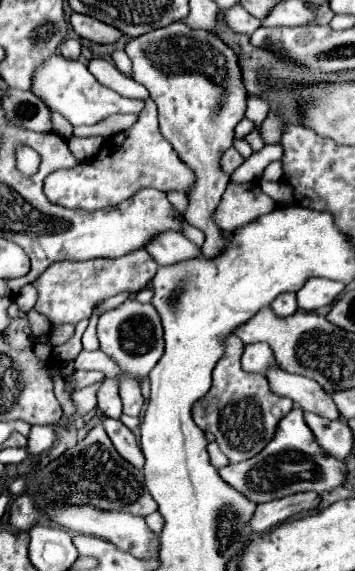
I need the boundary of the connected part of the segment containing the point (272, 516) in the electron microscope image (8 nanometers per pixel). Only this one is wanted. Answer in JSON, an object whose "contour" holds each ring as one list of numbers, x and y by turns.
{"contour":[[318,492,292,494,292,496,278,498,278,500,266,502,266,504,258,504,248,526,252,528,252,532,266,532,272,526,284,522,286,518,290,518,302,510,314,510,318,506,320,506,320,494]]}

